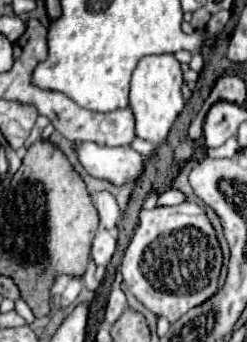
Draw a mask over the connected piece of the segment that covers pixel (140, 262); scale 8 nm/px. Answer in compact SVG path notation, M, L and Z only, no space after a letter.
M196 203L140 211L140 223L124 253L124 283L132 295L170 323L218 291L222 251L216 233Z

